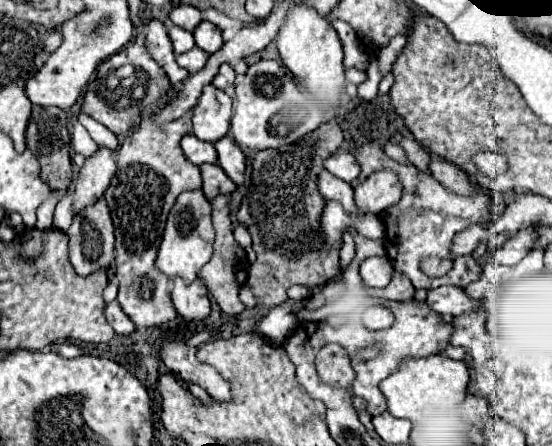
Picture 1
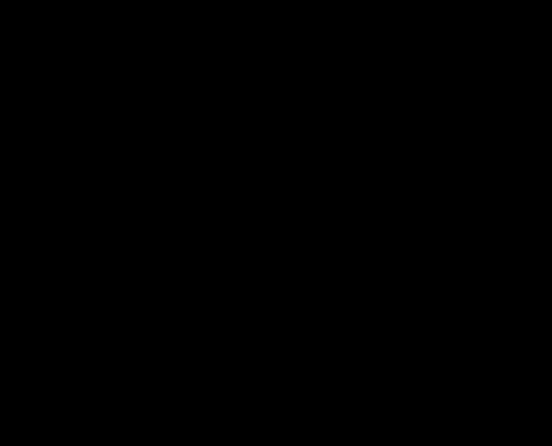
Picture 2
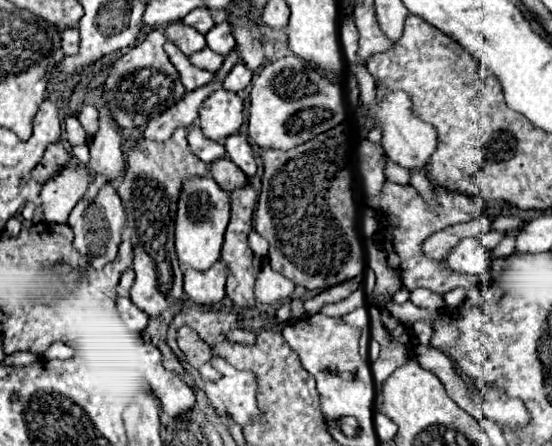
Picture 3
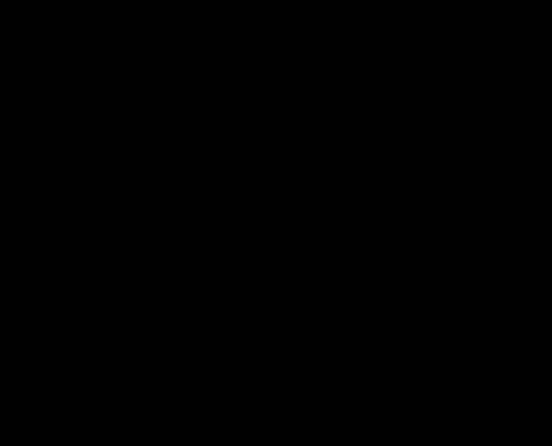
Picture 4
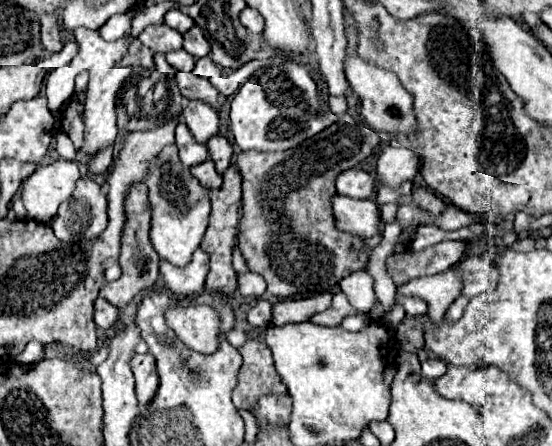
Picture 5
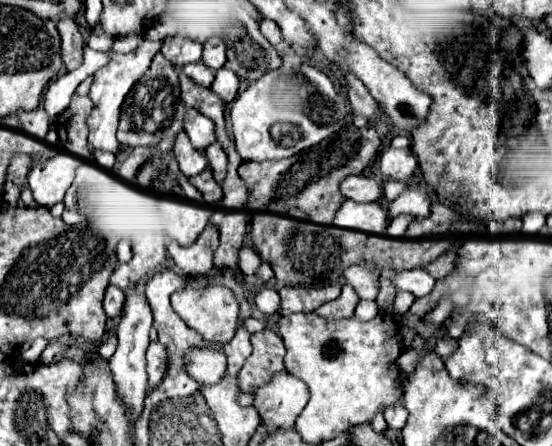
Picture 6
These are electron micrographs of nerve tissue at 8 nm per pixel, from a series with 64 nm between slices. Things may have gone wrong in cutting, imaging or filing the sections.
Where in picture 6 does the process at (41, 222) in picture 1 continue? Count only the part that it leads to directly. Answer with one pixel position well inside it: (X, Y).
(58, 178)

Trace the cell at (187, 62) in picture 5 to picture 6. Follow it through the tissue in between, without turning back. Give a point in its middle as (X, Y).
(203, 75)

